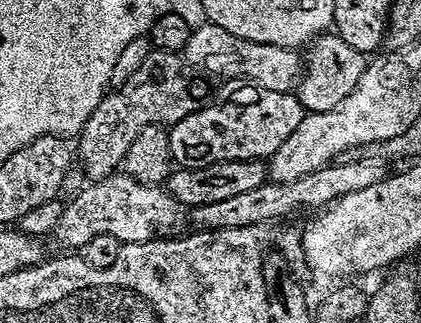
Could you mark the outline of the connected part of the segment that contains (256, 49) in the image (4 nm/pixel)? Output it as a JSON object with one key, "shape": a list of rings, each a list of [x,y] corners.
{"shape":[[[204,23],[192,28],[189,43],[185,43],[181,56],[187,64],[198,67],[204,74],[239,77],[235,79],[246,79],[269,91],[290,93],[305,76],[304,58],[297,54],[295,49],[277,47],[273,43],[253,43],[225,31],[225,27]]]}

